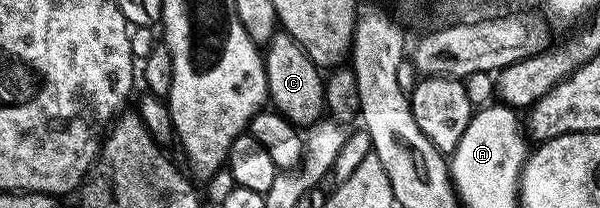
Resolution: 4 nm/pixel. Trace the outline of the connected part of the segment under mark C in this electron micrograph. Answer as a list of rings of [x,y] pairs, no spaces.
[[[278,31],[267,42],[263,49],[263,60],[265,62],[265,74],[269,84],[268,100],[275,104],[276,112],[292,121],[298,127],[310,127],[321,120],[326,112],[325,106],[325,81],[322,70],[305,54],[303,47],[291,36],[290,33]]]

